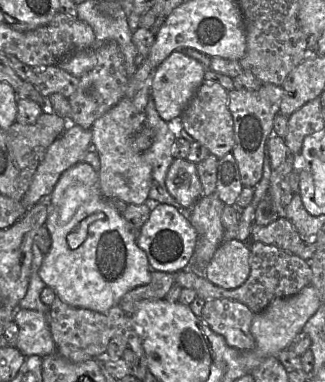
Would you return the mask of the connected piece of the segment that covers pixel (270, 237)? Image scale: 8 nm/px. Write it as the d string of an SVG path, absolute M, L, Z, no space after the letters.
M280 217L267 226L253 225L250 240L273 245L295 254L302 238L290 220Z

